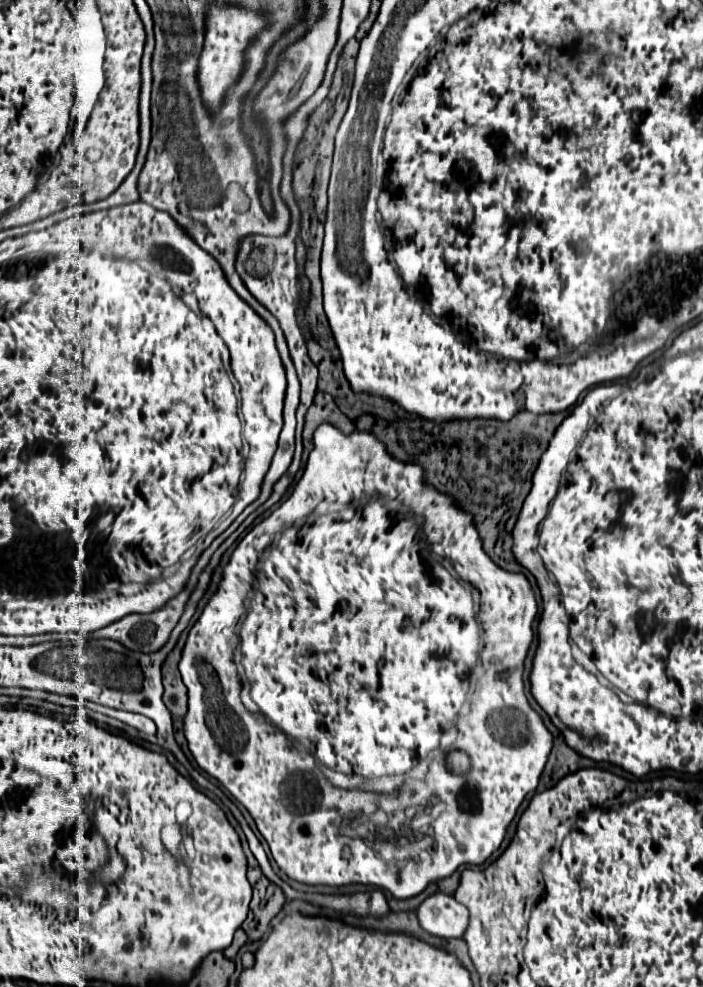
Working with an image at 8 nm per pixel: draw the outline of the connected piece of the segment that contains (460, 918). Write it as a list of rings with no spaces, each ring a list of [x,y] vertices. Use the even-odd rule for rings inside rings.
[[[438,891],[418,907],[418,923],[436,937],[462,937],[468,927],[468,909],[452,895]]]

